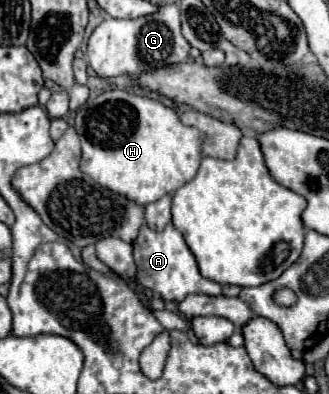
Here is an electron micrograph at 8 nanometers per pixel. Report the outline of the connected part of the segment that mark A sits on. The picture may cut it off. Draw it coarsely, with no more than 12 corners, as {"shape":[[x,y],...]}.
{"shape":[[144,224],[136,280],[164,300],[220,296],[172,224]]}

